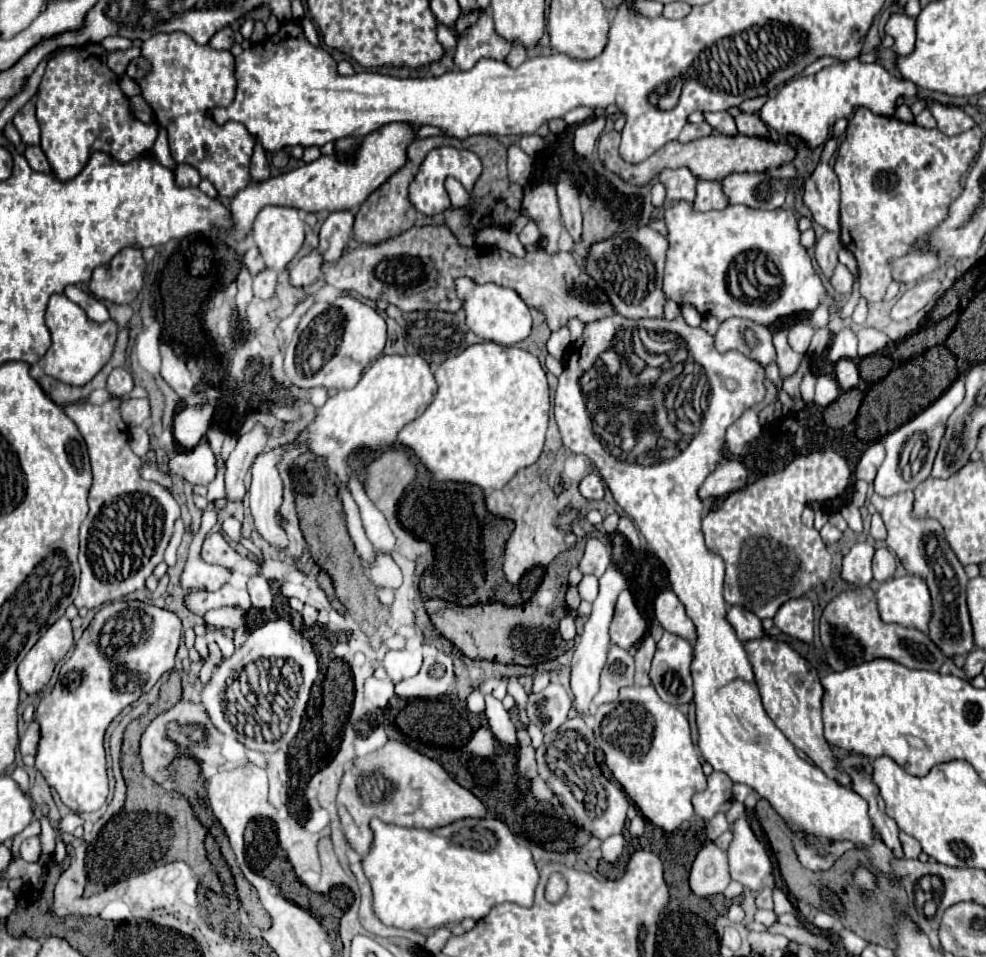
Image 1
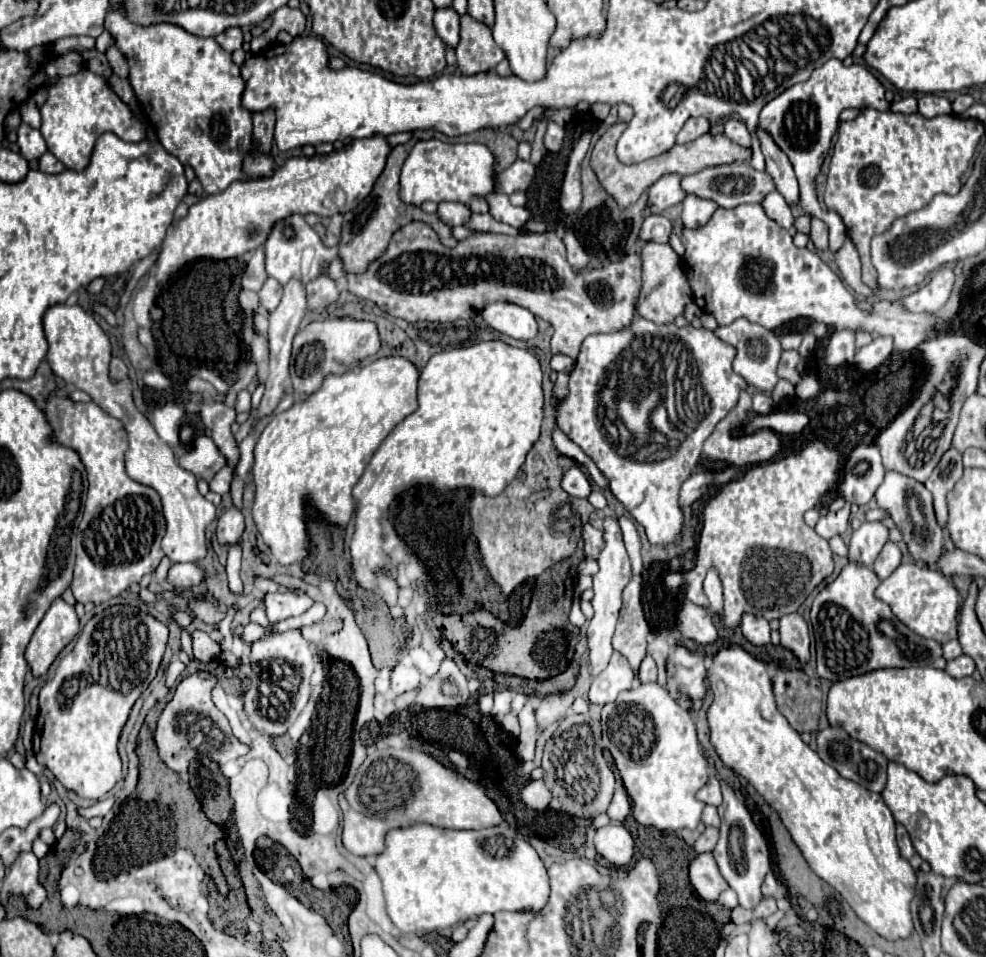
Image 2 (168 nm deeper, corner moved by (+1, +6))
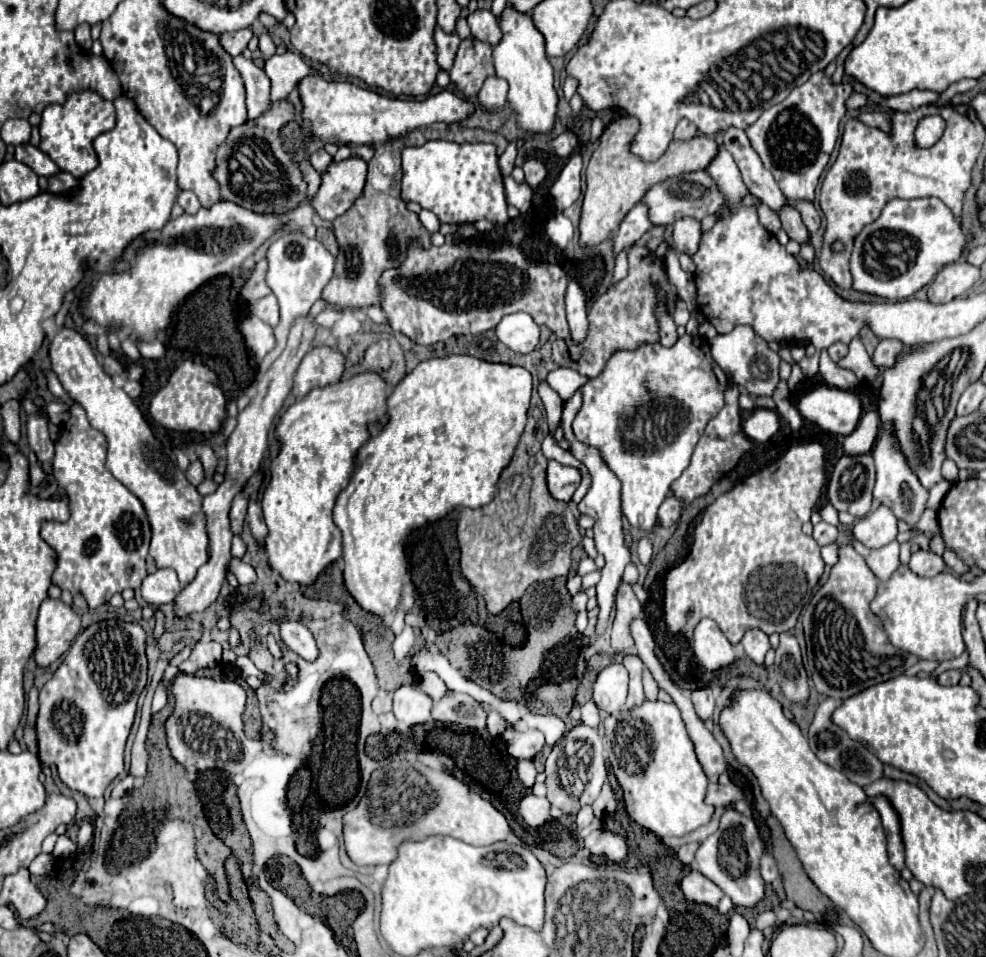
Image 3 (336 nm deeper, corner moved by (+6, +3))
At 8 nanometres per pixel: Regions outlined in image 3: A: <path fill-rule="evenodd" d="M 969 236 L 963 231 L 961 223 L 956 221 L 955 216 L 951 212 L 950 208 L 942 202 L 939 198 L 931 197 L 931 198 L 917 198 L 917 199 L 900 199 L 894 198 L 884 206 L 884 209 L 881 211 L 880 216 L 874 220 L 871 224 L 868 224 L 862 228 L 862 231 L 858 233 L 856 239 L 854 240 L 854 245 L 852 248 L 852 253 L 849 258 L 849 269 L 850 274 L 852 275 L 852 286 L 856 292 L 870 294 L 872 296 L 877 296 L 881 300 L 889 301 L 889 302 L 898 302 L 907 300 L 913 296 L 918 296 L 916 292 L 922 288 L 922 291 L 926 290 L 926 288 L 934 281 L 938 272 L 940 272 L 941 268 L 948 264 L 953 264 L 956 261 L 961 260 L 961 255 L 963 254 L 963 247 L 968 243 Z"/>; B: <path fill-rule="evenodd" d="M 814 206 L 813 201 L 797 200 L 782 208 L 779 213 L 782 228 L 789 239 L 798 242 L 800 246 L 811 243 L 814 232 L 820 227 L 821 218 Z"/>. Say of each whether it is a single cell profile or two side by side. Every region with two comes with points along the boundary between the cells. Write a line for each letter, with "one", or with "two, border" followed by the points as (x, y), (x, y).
A: one
B: two, border (793, 204), (804, 227), (813, 236)

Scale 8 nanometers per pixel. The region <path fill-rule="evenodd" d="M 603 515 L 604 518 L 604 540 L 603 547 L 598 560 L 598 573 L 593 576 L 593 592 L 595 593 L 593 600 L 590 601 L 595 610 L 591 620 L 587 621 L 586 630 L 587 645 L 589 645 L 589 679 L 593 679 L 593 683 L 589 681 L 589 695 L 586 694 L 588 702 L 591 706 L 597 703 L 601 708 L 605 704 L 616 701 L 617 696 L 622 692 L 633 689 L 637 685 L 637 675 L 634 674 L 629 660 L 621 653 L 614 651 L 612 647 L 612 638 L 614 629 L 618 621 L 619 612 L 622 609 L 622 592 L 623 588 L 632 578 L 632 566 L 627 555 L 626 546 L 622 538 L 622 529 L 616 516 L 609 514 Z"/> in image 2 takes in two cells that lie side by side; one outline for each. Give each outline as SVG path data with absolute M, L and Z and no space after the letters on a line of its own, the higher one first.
M609 514L603 515L604 518L604 540L603 547L598 560L598 573L593 576L593 600L590 601L595 610L591 620L587 621L586 630L587 645L589 645L589 679L592 679L601 673L602 669L609 664L614 649L612 647L612 638L614 629L618 621L619 612L622 609L622 592L623 588L632 578L632 566L627 555L626 546L622 538L622 529L616 516Z
M614 651L605 669L596 675L593 683L589 681L588 687L591 689L586 697L591 706L597 703L597 708L601 708L605 704L616 701L617 696L633 689L636 685L637 675L634 674L629 660L621 656L621 653Z

